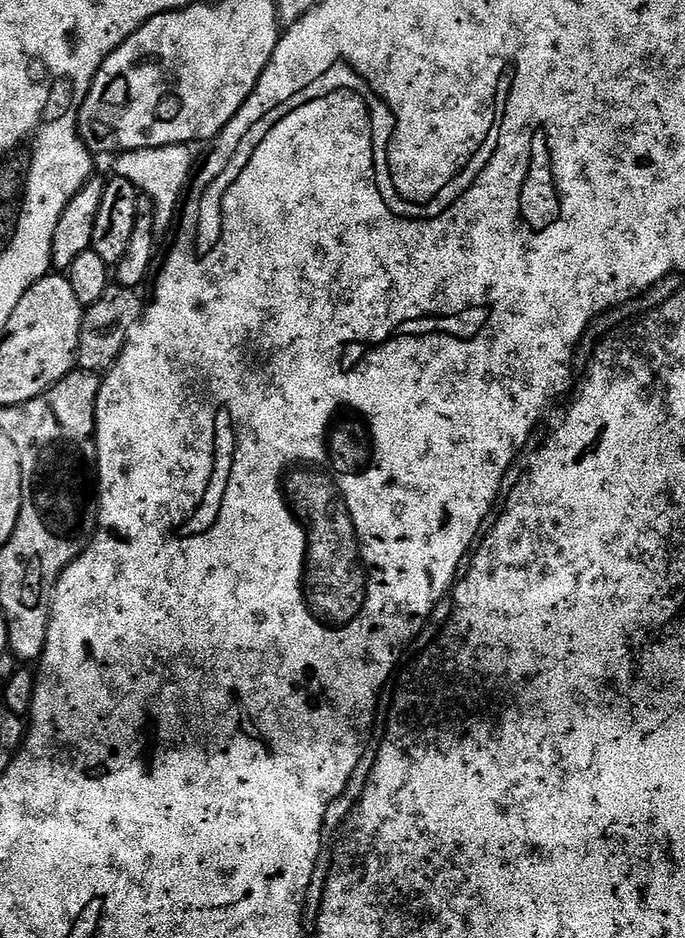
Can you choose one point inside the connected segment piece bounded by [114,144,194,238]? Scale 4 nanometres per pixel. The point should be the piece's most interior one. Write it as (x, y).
(161, 174)

